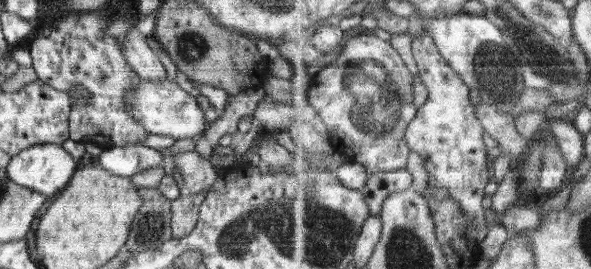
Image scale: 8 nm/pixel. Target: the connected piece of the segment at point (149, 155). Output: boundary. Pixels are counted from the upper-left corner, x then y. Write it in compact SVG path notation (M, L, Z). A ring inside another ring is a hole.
M124 145L124 147L103 148L99 165L111 174L132 177L136 173L164 165L160 150L143 145Z

